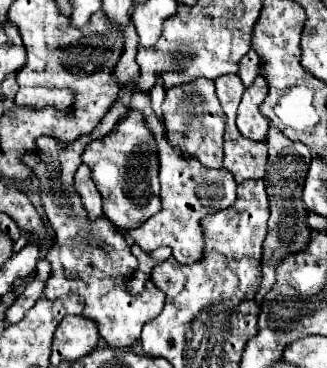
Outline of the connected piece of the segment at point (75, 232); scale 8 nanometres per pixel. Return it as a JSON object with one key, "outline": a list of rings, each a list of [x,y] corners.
{"outline":[[[124,94],[124,102],[116,106],[116,110],[108,110],[108,114],[100,120],[94,132],[88,136],[80,136],[76,142],[64,146],[56,146],[52,138],[40,138],[38,150],[40,156],[24,158],[24,162],[36,170],[36,178],[40,178],[40,192],[44,202],[46,218],[54,230],[56,242],[48,248],[46,260],[50,262],[51,274],[46,282],[45,297],[56,300],[69,292],[80,294],[86,298],[84,316],[98,324],[100,336],[114,348],[132,346],[138,338],[145,323],[156,318],[164,308],[164,294],[156,290],[156,286],[148,284],[146,290],[138,296],[132,296],[124,290],[124,282],[128,274],[132,274],[138,266],[130,246],[124,236],[112,230],[112,222],[106,218],[98,218],[96,222],[88,222],[84,208],[80,206],[80,198],[72,188],[76,168],[82,164],[84,148],[98,138],[104,138],[116,124],[116,118],[124,114],[124,106],[128,106],[128,94]]]}

